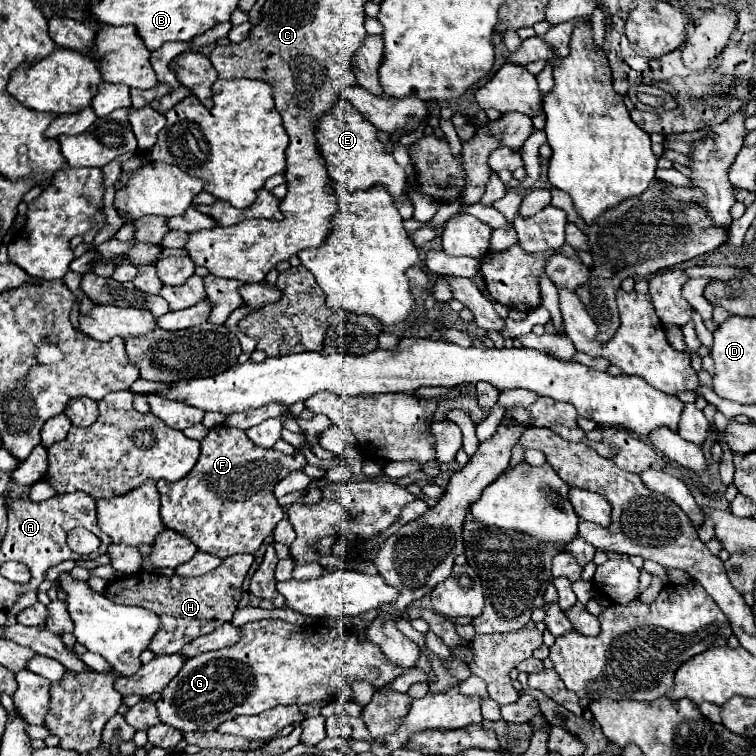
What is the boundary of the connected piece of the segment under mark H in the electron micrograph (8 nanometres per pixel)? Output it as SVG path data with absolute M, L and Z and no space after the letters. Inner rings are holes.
M252 554L228 556L222 560L218 568L198 578L164 576L164 574L142 570L138 574L110 580L104 594L108 594L110 600L116 604L132 604L132 606L144 606L148 610L154 610L162 620L162 628L148 644L148 650L152 650L156 656L174 654L180 652L180 648L192 642L194 638L210 634L220 624L232 620L232 614L240 602L244 576L248 574L252 562L254 562Z

